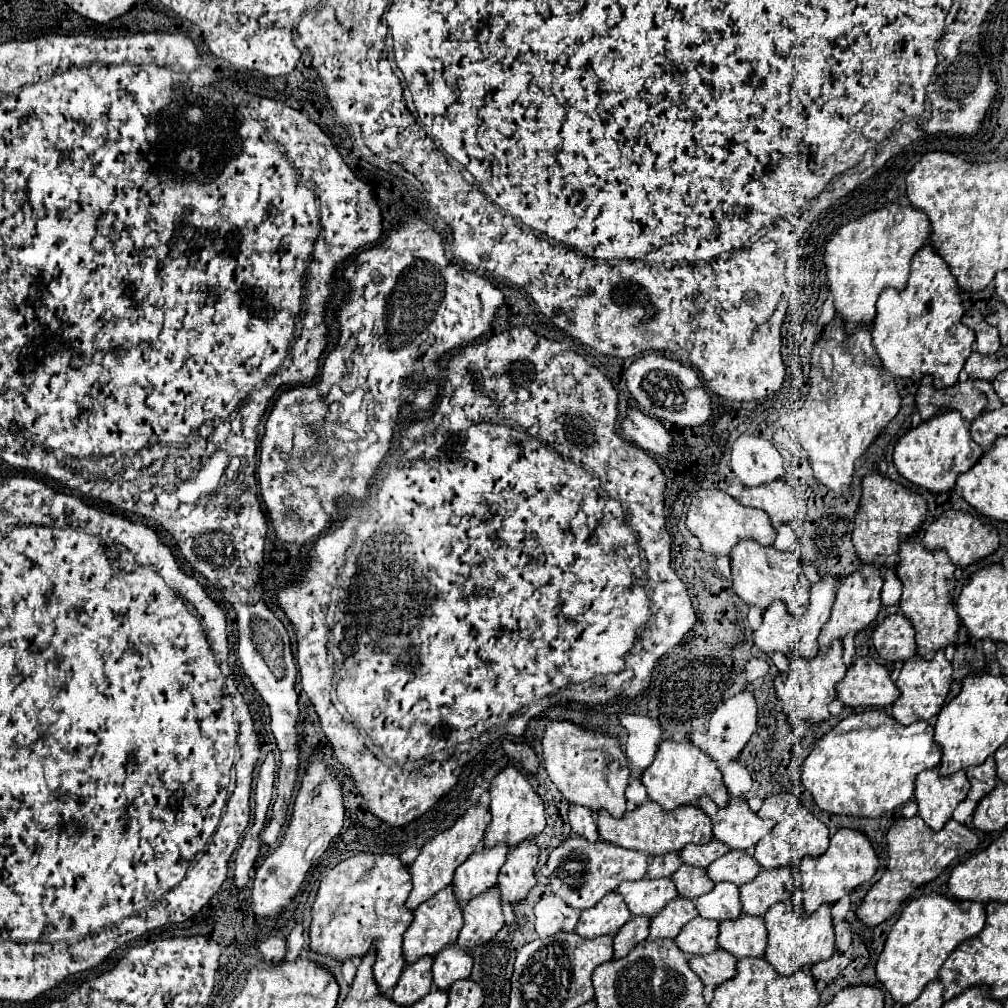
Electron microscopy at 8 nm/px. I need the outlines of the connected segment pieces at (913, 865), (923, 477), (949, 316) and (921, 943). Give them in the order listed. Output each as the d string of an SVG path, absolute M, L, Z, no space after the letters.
M920 815L898 817L888 831L888 865L884 875L870 887L862 905L856 909L856 915L866 925L878 925L890 919L900 903L912 895L920 885L936 879L956 857L962 857L962 851L974 851L978 847L978 835L966 825L950 819L946 825L934 833Z
M940 409L940 413L936 413L932 419L922 421L914 429L908 429L894 447L894 465L898 473L914 485L934 493L952 489L958 473L970 469L982 455L982 449L978 443L974 443L968 427L970 425L962 421L958 411Z
M926 243L912 259L912 269L910 269L910 279L906 283L906 289L884 289L878 297L876 303L876 317L872 323L872 343L884 363L886 369L894 377L910 377L910 379L920 379L922 375L930 373L934 377L934 385L938 389L950 387L958 381L958 373L964 367L966 357L972 353L972 343L974 343L974 331L970 331L962 323L964 315L964 305L960 297L960 287L956 277L950 273L950 267L946 261L938 255L938 251Z
M922 895L912 899L900 913L900 919L892 925L888 933L884 951L876 963L878 981L890 991L890 995L900 1003L910 1003L918 999L924 987L938 977L942 963L948 955L968 937L974 937L984 927L986 909L978 901L958 901L946 895Z

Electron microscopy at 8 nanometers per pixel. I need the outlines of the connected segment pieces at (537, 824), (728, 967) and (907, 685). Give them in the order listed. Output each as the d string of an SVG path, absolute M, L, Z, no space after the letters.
M512 765L504 767L490 783L490 813L492 813L492 821L484 835L486 847L492 847L496 843L506 843L506 845L514 847L520 841L538 835L546 825L542 797L534 791L534 787L526 779L526 775L522 775Z
M720 947L708 955L692 955L688 965L704 985L712 987L718 987L722 981L728 981L736 973L736 957Z
M938 649L930 661L920 657L918 653L904 661L904 667L896 679L896 687L900 691L900 697L892 703L892 715L896 721L908 725L918 719L932 719L940 713L942 705L946 703L946 695L950 691L950 675L952 675L952 663L946 659L944 651Z

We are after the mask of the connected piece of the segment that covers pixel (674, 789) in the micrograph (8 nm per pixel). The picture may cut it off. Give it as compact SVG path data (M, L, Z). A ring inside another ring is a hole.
M666 739L658 747L654 761L642 773L642 783L648 791L648 797L652 801L656 801L658 805L662 805L662 809L666 809L666 811L676 809L686 803L696 803L698 797L702 797L702 795L712 797L712 801L718 807L728 803L728 791L726 791L726 785L722 781L722 773L720 773L716 761L710 755L706 755L692 741Z

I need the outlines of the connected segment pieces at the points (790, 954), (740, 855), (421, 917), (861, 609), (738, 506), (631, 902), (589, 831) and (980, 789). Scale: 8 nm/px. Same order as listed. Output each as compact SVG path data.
M782 901L778 905L772 905L772 909L764 915L766 929L768 929L768 947L766 947L766 959L774 965L774 969L782 975L790 975L804 965L812 965L816 961L828 959L836 951L834 943L834 923L830 915L832 905L820 905L814 913L804 915L798 913L794 901Z
M730 851L718 861L710 863L706 871L714 883L732 881L736 885L744 885L752 881L762 871L762 867L748 851Z
M448 885L446 889L438 891L434 899L424 901L414 911L414 921L404 933L404 945L402 945L406 963L414 963L418 957L424 957L424 955L436 955L444 945L456 941L462 925L464 925L464 915L462 915L460 901L454 897L454 885Z
M862 563L858 571L854 571L852 575L844 577L838 585L838 595L836 595L836 603L832 607L832 615L826 621L826 625L822 627L820 633L820 649L828 649L832 639L844 639L844 635L848 631L860 631L864 627L868 627L880 613L880 589L882 589L882 577L880 577L880 565L874 563Z
M700 489L694 495L688 507L686 525L690 533L700 539L702 549L712 555L730 555L732 547L742 539L754 539L762 545L772 545L776 539L776 531L770 523L770 517L766 517L766 511L744 507L740 501L720 489Z
M640 879L640 881L624 881L618 887L618 893L624 897L628 909L634 915L650 915L654 917L670 899L678 895L672 879Z
M572 805L568 811L572 831L586 837L588 841L598 841L598 825L594 821L594 811L582 805Z
M988 757L982 765L978 767L972 767L966 771L968 779L970 779L970 793L968 797L972 801L978 801L982 799L986 793L990 793L996 785L996 763L994 763L994 757Z

